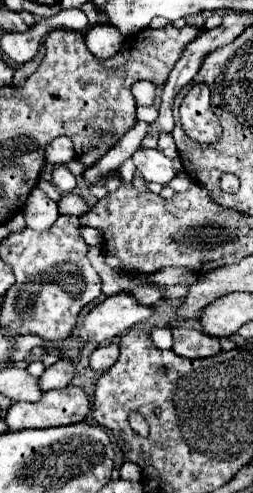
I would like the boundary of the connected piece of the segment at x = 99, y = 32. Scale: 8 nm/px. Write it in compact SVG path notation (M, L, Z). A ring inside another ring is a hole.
M97 24L85 34L85 44L97 60L107 60L117 54L123 40L123 34L117 32L117 28L113 28L111 24Z

